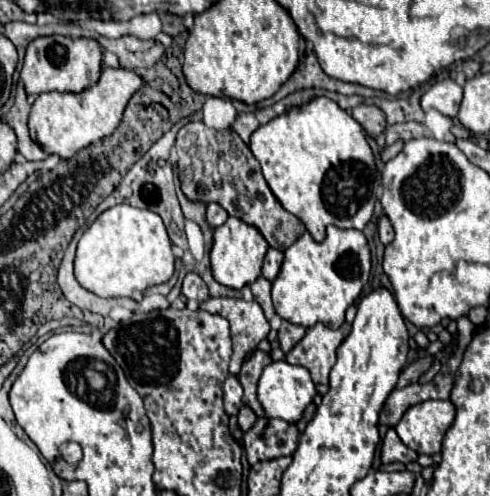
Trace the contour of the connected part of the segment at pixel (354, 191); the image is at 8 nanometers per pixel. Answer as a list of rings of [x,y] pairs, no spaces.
[[[321,96],[301,108],[293,108],[287,114],[273,118],[251,134],[249,146],[253,156],[259,160],[263,176],[275,198],[287,212],[291,212],[305,224],[315,242],[325,240],[325,228],[329,224],[363,230],[365,224],[371,220],[377,192],[381,186],[375,158],[365,140],[363,128],[353,120],[349,112],[341,110],[333,100]]]

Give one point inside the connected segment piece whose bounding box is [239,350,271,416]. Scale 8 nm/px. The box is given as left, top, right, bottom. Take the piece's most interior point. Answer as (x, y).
(251, 370)

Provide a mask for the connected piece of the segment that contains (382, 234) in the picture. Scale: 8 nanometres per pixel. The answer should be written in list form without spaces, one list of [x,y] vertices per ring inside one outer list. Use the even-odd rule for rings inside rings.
[[[385,216],[379,220],[379,240],[381,240],[383,244],[389,244],[389,242],[393,240],[393,228],[391,228],[391,222],[389,222]]]

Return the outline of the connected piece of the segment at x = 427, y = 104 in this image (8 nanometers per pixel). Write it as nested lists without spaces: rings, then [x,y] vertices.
[[[445,78],[441,82],[435,82],[423,96],[421,96],[421,106],[423,110],[439,110],[443,116],[449,116],[449,118],[455,118],[457,112],[459,112],[459,104],[463,100],[463,88],[451,80],[451,78]]]

